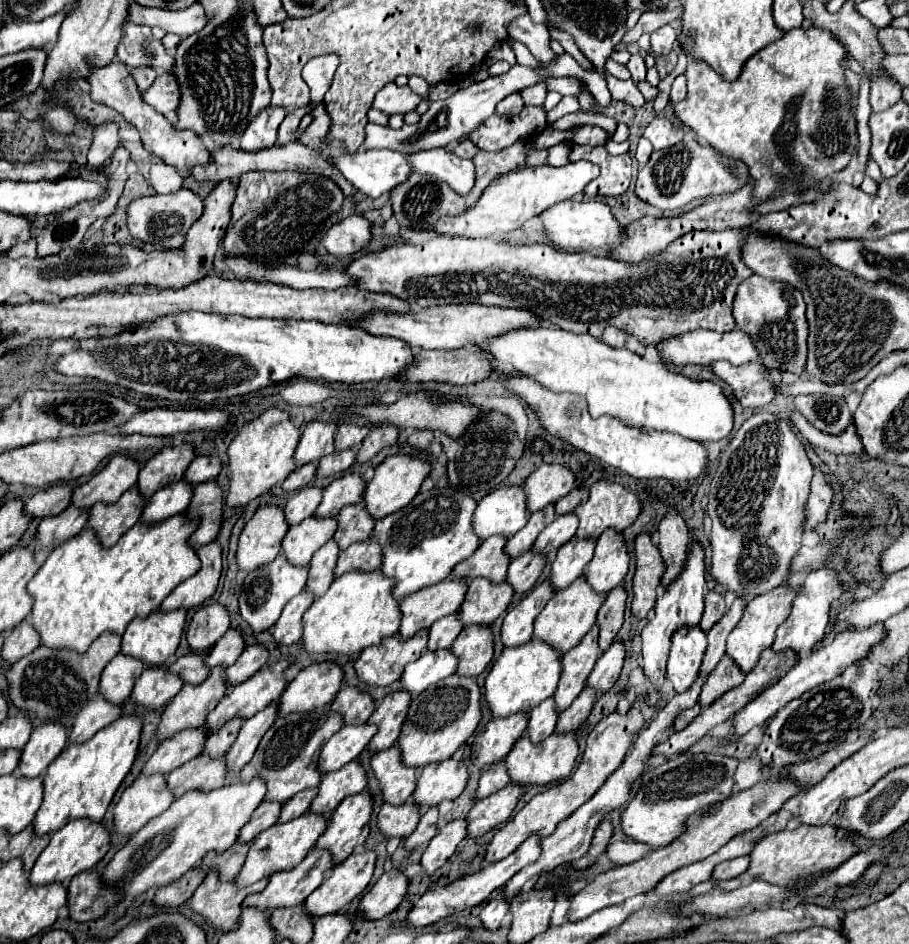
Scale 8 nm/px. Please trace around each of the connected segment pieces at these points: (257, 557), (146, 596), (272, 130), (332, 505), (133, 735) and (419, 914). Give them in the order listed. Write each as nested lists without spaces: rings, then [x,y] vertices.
[[[275,505],[261,507],[255,511],[253,519],[245,525],[239,537],[237,565],[241,571],[249,573],[265,563],[271,563],[281,551],[281,539],[287,533],[283,511]]]
[[[181,513],[163,521],[163,525],[153,525],[151,529],[135,523],[111,549],[101,549],[91,529],[83,529],[77,537],[55,547],[27,585],[27,591],[33,597],[33,611],[29,621],[39,633],[41,643],[49,649],[73,649],[77,653],[85,653],[89,645],[101,633],[105,633],[105,629],[109,633],[121,635],[129,621],[133,621],[135,617],[143,619],[157,611],[161,601],[175,589],[175,585],[199,571],[195,549],[187,545],[187,537],[193,531],[195,519]]]
[[[275,107],[263,109],[263,113],[259,113],[259,117],[255,117],[255,121],[251,121],[247,131],[243,133],[241,145],[239,145],[241,151],[257,153],[261,149],[273,147],[275,133],[277,133],[283,119],[285,119],[283,109],[275,109]]]
[[[347,473],[339,479],[335,479],[323,493],[323,499],[319,507],[315,509],[315,517],[327,519],[327,517],[337,517],[337,513],[345,505],[353,505],[361,501],[361,493],[365,489],[365,481],[357,473]]]
[[[121,717],[105,729],[97,731],[95,737],[81,745],[67,745],[59,757],[47,767],[43,779],[43,803],[33,819],[35,835],[51,835],[73,819],[101,821],[117,787],[129,773],[137,745],[139,745],[141,721],[137,717]]]
[[[531,835],[531,837],[529,837],[527,841],[523,841],[523,845],[519,845],[519,849],[517,849],[515,853],[511,853],[509,857],[505,857],[505,859],[501,859],[501,861],[495,861],[495,863],[483,867],[481,871],[477,871],[477,873],[473,873],[473,875],[465,875],[463,879],[459,879],[459,881],[455,881],[455,883],[451,883],[451,885],[447,885],[447,887],[427,891],[421,899],[417,899],[417,901],[413,903],[413,911],[409,913],[409,923],[411,923],[413,927],[425,927],[425,925],[431,925],[431,923],[435,923],[435,921],[439,921],[439,919],[451,915],[451,913],[457,911],[457,909],[473,907],[473,905],[479,905],[479,903],[487,901],[489,895],[491,895],[495,889],[503,887],[503,885],[505,885],[519,869],[523,869],[525,865],[537,861],[539,855],[541,855],[541,837],[539,837],[539,835]]]

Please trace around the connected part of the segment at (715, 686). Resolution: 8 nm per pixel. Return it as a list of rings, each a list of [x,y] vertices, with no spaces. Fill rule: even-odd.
[[[723,657],[719,661],[719,665],[709,673],[705,685],[701,687],[701,697],[699,697],[699,703],[705,707],[705,705],[711,705],[717,697],[721,697],[723,693],[727,693],[729,689],[733,689],[735,685],[743,683],[745,679],[745,673],[739,671],[739,665],[735,665],[735,661],[731,657]]]

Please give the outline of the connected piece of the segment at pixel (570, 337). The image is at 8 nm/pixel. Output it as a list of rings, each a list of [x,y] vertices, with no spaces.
[[[557,327],[517,329],[505,333],[503,337],[491,339],[487,345],[483,345],[483,349],[489,351],[497,359],[497,363],[535,379],[553,393],[573,393],[585,397],[591,417],[601,417],[603,413],[607,413],[621,419],[629,427],[677,433],[683,439],[693,439],[699,443],[725,439],[733,431],[733,407],[717,383],[695,381],[685,375],[671,373],[669,369],[665,369],[663,363],[649,363],[647,359],[627,349],[611,349],[603,341],[593,341],[593,337],[587,335],[575,335]]]

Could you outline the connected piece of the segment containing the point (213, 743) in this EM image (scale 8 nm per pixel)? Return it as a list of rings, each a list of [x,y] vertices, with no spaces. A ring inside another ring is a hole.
[[[233,719],[229,721],[227,725],[223,725],[223,729],[219,729],[219,733],[213,733],[207,737],[205,741],[205,747],[201,751],[201,757],[211,757],[211,759],[217,759],[217,757],[223,757],[227,753],[227,749],[233,745],[237,733],[239,733],[239,727],[243,725],[243,721],[239,719]]]

